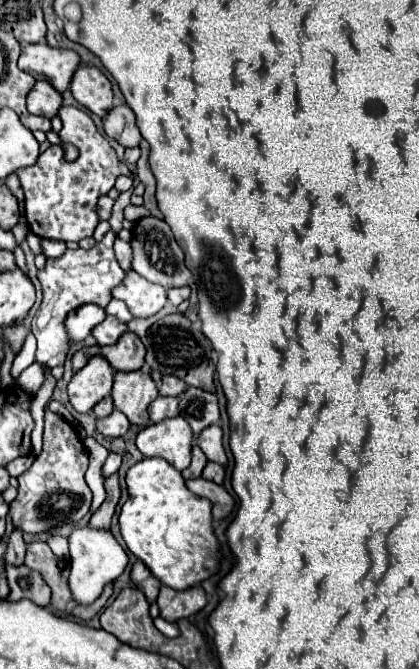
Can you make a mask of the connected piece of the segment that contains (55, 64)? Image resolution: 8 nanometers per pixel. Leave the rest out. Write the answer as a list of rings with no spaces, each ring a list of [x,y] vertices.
[[[45,43],[25,45],[19,57],[19,69],[47,79],[59,93],[69,87],[69,81],[79,67],[79,55],[69,49],[53,49]]]

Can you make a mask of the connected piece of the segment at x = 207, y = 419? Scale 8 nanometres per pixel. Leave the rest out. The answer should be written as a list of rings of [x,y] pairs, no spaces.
[[[187,387],[179,397],[179,415],[189,423],[197,437],[201,429],[219,421],[217,397],[205,389]]]

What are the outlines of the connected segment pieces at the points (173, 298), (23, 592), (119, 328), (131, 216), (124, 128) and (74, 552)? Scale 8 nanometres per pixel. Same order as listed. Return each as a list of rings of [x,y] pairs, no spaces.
[[[179,287],[179,289],[169,289],[167,291],[167,299],[173,303],[173,305],[179,305],[181,301],[185,301],[185,299],[189,299],[189,293],[191,293],[191,289],[189,287]]]
[[[7,565],[7,581],[11,589],[7,601],[29,599],[35,605],[49,605],[51,589],[47,589],[47,583],[39,577],[39,573],[27,569],[25,565],[21,567]]]
[[[107,315],[99,325],[93,327],[91,335],[97,339],[99,345],[113,345],[125,331],[127,331],[125,323],[119,323],[115,317]]]
[[[127,205],[125,207],[125,219],[127,221],[139,221],[141,217],[147,217],[149,215],[149,211],[141,205],[141,207],[137,207],[137,205]]]
[[[127,105],[113,107],[103,119],[103,129],[107,137],[115,139],[123,147],[137,147],[139,141],[143,139],[135,125],[135,115]]]
[[[89,525],[77,527],[69,537],[69,549],[71,549],[69,589],[71,589],[73,601],[77,601],[79,605],[91,605],[103,593],[103,587],[115,581],[127,567],[127,553],[115,541],[111,531],[91,529]]]

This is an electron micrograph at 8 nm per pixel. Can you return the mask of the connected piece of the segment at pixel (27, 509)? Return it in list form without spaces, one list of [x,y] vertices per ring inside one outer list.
[[[45,409],[43,451],[19,479],[19,495],[9,505],[11,521],[23,533],[45,533],[65,523],[79,523],[91,507],[91,489],[85,483],[89,453],[77,429],[61,415]]]

